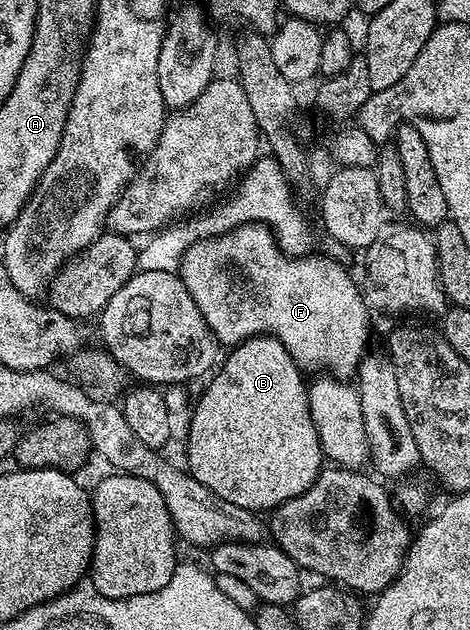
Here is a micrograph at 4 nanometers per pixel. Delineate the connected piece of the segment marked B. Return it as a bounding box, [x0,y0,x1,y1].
[186,334,324,512]

